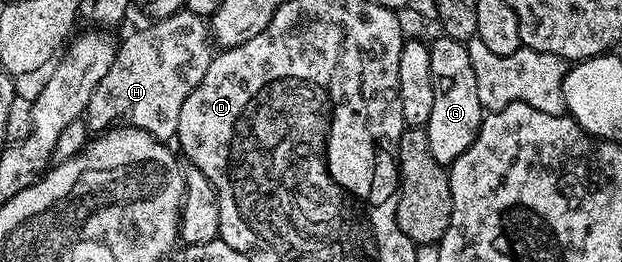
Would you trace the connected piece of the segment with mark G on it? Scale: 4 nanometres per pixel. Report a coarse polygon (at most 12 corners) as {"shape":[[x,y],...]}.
{"shape":[[462,40],[430,41],[433,158],[450,166],[483,125]]}

